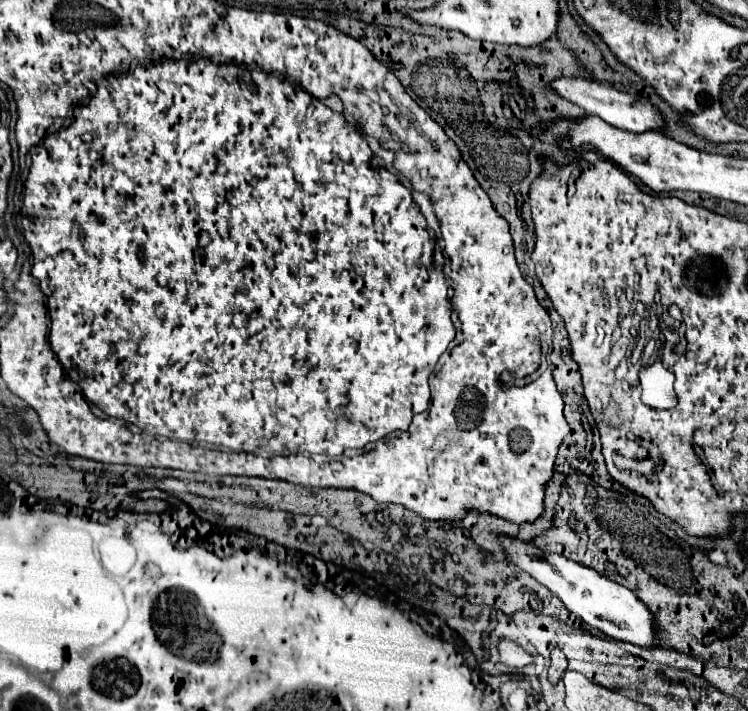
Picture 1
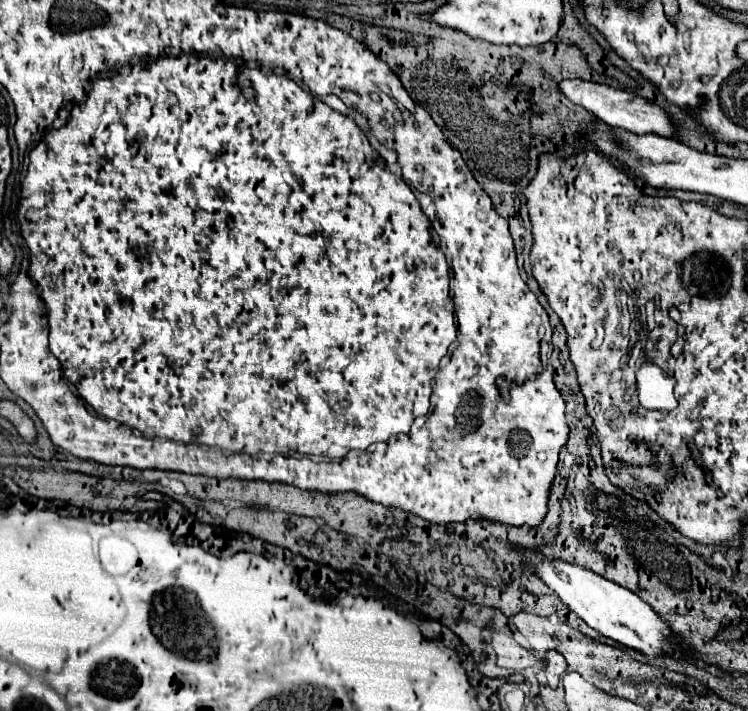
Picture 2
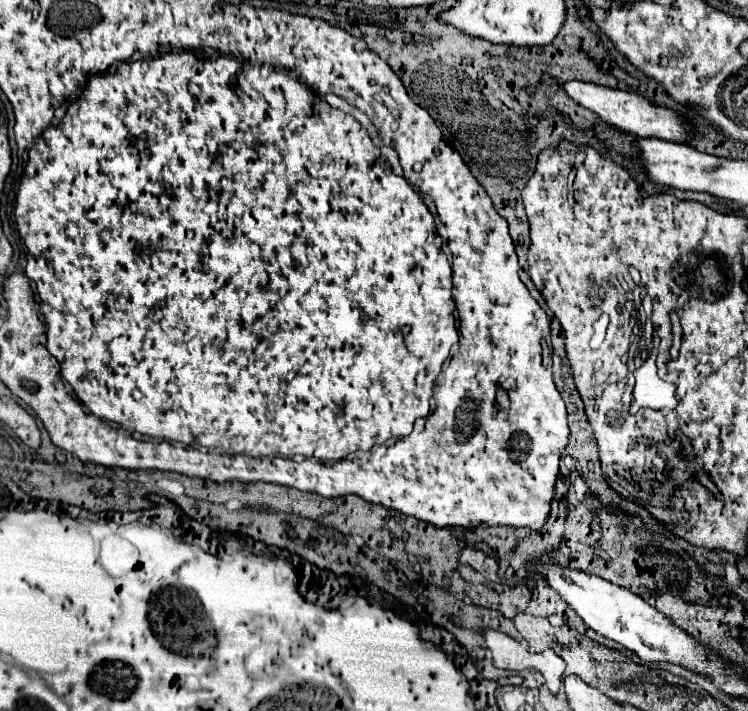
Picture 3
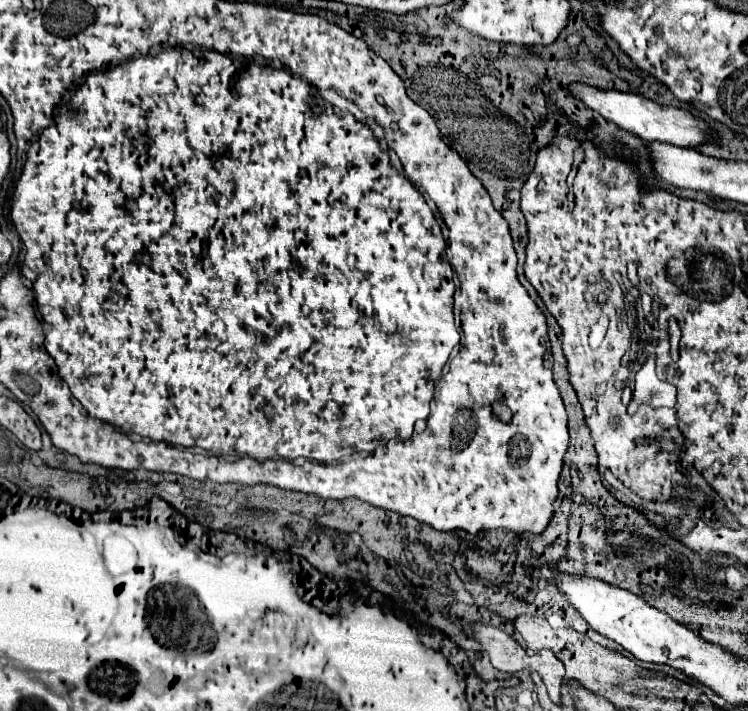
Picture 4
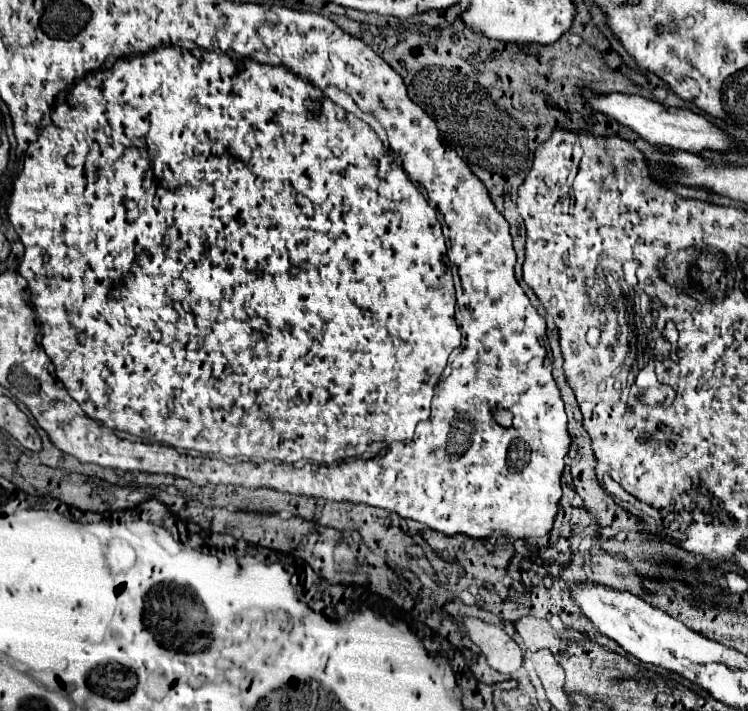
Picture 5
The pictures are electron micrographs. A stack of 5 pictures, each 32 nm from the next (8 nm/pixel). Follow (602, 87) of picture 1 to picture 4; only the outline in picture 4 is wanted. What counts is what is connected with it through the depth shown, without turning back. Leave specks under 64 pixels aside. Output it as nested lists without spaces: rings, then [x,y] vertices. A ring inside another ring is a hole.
[[[574,82],[568,86],[568,92],[572,96],[576,96],[576,100],[580,100],[584,106],[588,106],[590,110],[598,112],[604,120],[640,136],[642,140],[660,140],[660,142],[668,142],[668,144],[676,144],[676,146],[686,146],[686,148],[698,148],[698,144],[704,144],[710,136],[708,136],[708,126],[698,120],[696,116],[692,116],[690,112],[678,110],[678,108],[670,108],[670,106],[660,106],[640,94],[628,94],[628,92],[618,92],[618,90],[602,90],[590,84],[580,84]]]

